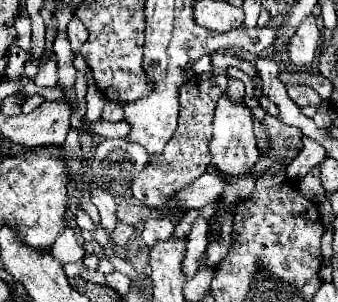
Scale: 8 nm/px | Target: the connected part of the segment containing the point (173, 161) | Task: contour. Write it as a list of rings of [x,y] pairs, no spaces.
[[[216,75],[210,79],[196,79],[196,81],[188,81],[179,89],[179,117],[178,126],[174,132],[172,141],[166,145],[164,153],[160,153],[160,157],[152,157],[152,161],[142,169],[142,173],[134,179],[132,183],[132,195],[140,201],[144,201],[146,207],[152,209],[166,209],[166,207],[174,207],[172,199],[180,189],[186,189],[194,179],[198,179],[200,175],[206,173],[208,169],[208,141],[212,137],[212,113],[216,107],[216,101],[228,95],[230,101],[242,101],[244,99],[244,83],[240,79],[234,77],[224,77],[224,75]]]

